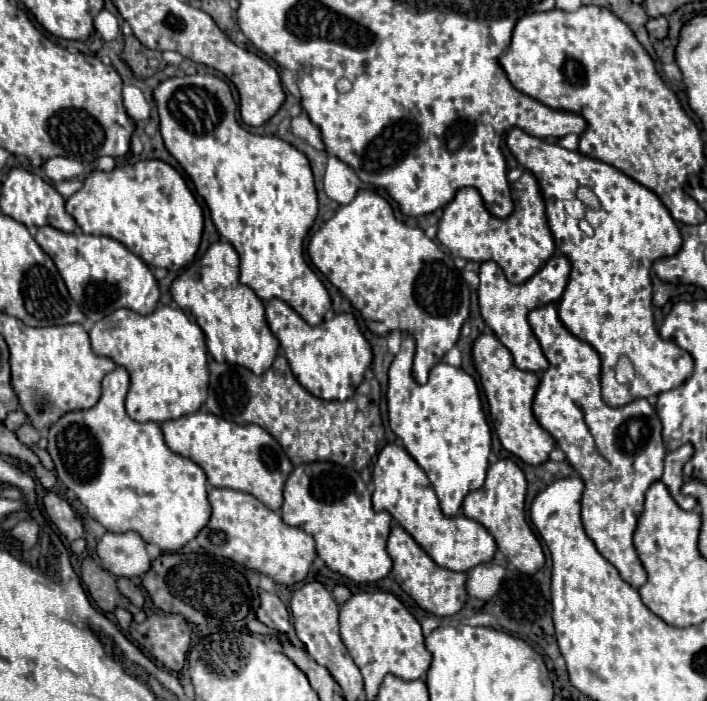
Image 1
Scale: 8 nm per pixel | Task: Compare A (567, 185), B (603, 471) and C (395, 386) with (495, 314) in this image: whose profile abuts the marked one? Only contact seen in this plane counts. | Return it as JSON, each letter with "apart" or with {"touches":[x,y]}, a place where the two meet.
{"A":{"touches":[568,276]},"B":{"touches":[536,336]},"C":"apart"}

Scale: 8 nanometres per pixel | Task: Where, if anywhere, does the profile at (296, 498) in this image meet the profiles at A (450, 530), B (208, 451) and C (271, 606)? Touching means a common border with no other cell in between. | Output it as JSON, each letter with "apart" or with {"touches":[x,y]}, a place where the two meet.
{"A":{"touches":[379,510]},"B":{"touches":[282,489]},"C":"apart"}

